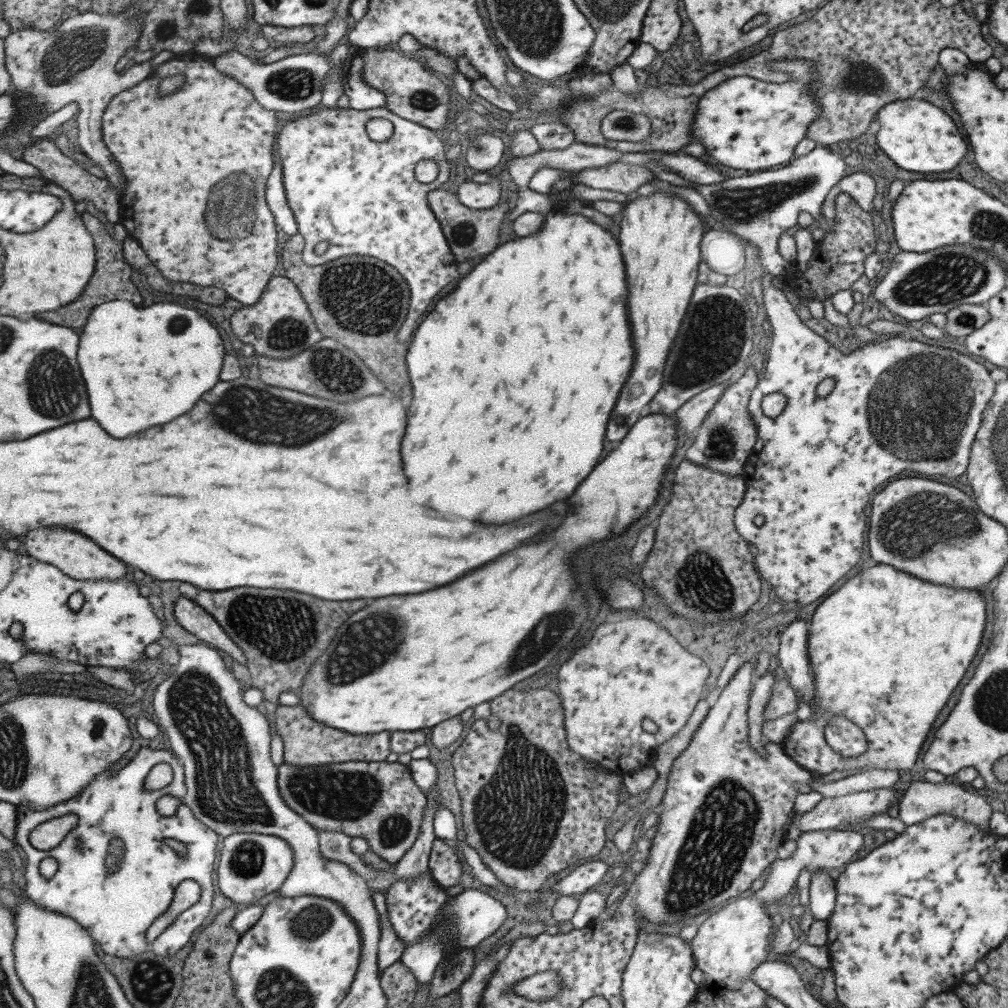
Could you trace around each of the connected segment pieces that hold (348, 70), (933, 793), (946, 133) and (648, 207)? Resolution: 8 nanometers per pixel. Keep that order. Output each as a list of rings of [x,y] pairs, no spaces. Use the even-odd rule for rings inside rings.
[[[351,45],[344,64],[345,76],[343,81],[345,81],[345,94],[349,98],[349,106],[361,111],[387,108],[387,95],[381,90],[368,85],[363,76],[363,50],[363,47]]]
[[[925,780],[914,781],[905,789],[905,792],[897,804],[897,810],[897,818],[901,820],[903,824],[906,824],[906,826],[917,824],[936,814],[951,814],[955,818],[962,818],[967,822],[972,822],[972,824],[974,824],[978,830],[982,830],[982,832],[989,831],[988,820],[992,813],[991,807],[989,807],[983,795],[977,795],[976,791],[972,788],[971,791],[965,791],[959,784],[955,785],[946,782],[933,784]]]
[[[922,99],[888,102],[874,118],[879,125],[875,143],[895,166],[911,172],[947,172],[963,158],[967,144],[945,111]]]
[[[655,193],[623,205],[619,250],[627,276],[626,306],[634,350],[632,370],[613,405],[604,437],[616,444],[661,388],[663,365],[697,284],[699,244],[705,232],[695,211],[682,198]]]

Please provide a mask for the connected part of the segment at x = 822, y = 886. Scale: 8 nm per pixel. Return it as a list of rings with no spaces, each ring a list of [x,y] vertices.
[[[815,872],[810,876],[808,909],[815,920],[826,920],[833,912],[836,899],[834,882],[827,872]]]

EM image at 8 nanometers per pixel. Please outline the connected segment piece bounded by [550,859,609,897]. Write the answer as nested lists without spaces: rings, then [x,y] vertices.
[[[590,859],[586,864],[577,866],[568,875],[555,881],[550,890],[556,892],[558,897],[585,893],[605,876],[608,869],[607,864]]]

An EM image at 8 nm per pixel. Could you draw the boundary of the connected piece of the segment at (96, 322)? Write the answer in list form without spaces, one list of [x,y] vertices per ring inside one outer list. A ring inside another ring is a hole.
[[[116,300],[105,302],[93,310],[93,318],[89,318],[81,334],[79,362],[89,386],[93,418],[115,438],[127,438],[187,414],[205,392],[221,382],[219,376],[226,356],[221,332],[199,312],[177,304],[153,304],[141,308],[131,301]]]

